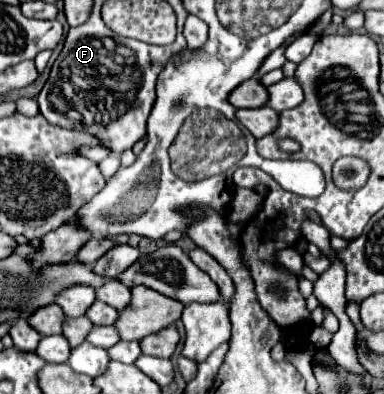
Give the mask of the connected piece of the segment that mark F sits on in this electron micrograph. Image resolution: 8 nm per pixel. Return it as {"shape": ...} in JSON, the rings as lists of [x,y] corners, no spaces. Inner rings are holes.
{"shape":[[[91,18],[89,22],[69,30],[69,36],[63,44],[63,52],[61,56],[57,56],[51,68],[49,80],[37,98],[39,110],[47,118],[47,122],[61,126],[61,128],[71,128],[75,132],[91,134],[99,140],[101,146],[109,148],[115,154],[121,154],[133,148],[135,142],[143,140],[147,134],[147,118],[155,102],[155,82],[161,72],[159,66],[153,66],[153,60],[167,64],[175,54],[181,54],[185,48],[187,48],[187,42],[183,34],[181,34],[181,40],[175,40],[173,44],[169,44],[167,50],[153,50],[153,46],[145,42],[129,40],[129,38],[113,34],[105,26],[103,20]]]}

